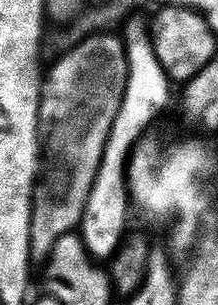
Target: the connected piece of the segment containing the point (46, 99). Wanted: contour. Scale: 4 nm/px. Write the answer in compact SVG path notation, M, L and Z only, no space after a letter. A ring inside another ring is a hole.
M95 32L94 40L86 42L83 46L72 45L73 54L71 54L67 49L64 52L59 53L57 59L53 62L53 67L48 67L47 73L44 75L42 84L41 84L41 104L39 107L39 118L42 123L45 122L49 126L53 126L49 130L49 135L44 135L43 138L43 150L45 150L49 155L44 155L43 165L39 170L39 177L33 183L33 196L29 204L29 257L34 263L41 264L46 261L49 257L49 253L55 248L55 244L59 240L59 236L64 234L74 233L80 227L81 219L84 216L84 206L87 204L89 190L92 188L93 178L96 176L98 163L93 160L97 160L101 157L101 152L105 146L105 142L108 139L109 130L112 128L112 121L115 120L116 112L120 107L120 104L117 102L117 95L124 95L125 88L125 76L126 76L126 64L125 64L125 48L124 46L118 48L116 44L117 36L114 33L103 34L103 32ZM85 154L87 157L92 158L92 162L89 162L84 166L81 161L84 160Z

